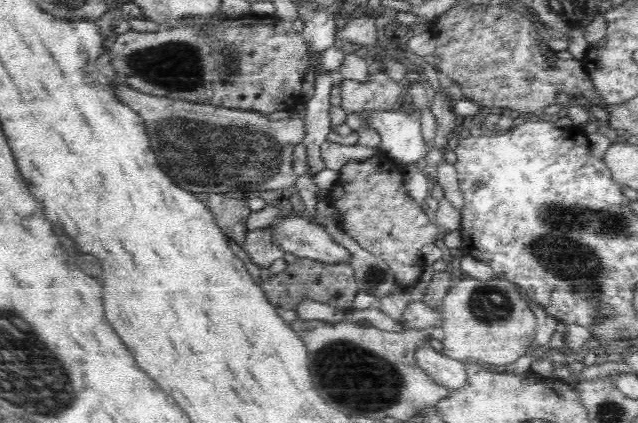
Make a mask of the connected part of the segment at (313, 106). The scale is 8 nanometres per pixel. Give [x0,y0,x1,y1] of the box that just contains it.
[301,72,333,182]

